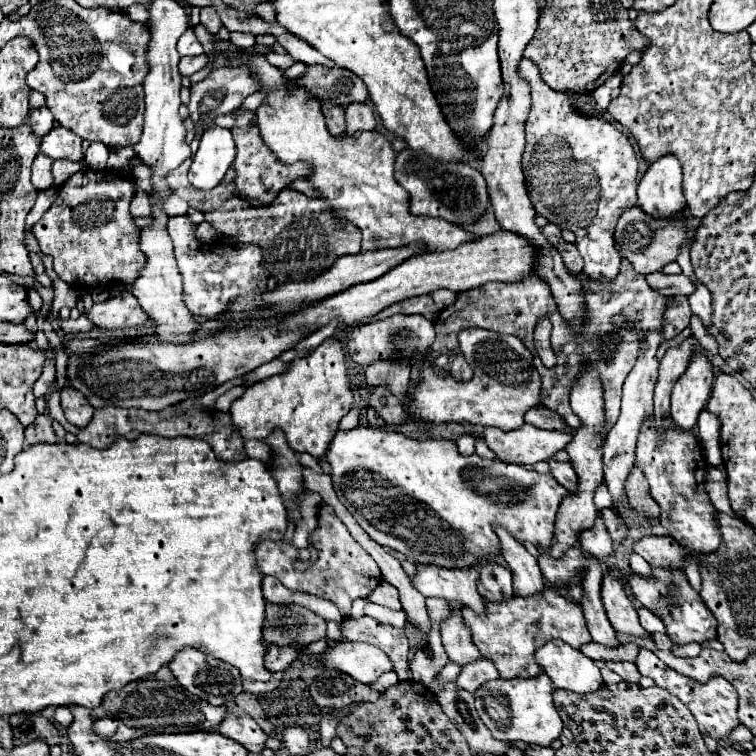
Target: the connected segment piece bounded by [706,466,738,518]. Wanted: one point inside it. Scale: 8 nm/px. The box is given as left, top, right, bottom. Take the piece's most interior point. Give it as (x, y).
(715, 480)

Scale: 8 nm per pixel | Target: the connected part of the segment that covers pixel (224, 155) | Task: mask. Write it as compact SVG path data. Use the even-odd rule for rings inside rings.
M210 126L200 138L200 148L192 158L188 180L194 188L212 190L232 166L234 156L236 144L232 132L228 128Z

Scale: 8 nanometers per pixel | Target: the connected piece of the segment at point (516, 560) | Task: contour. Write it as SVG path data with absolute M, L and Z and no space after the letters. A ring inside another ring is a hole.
M496 528L496 532L502 542L502 556L512 572L514 594L522 598L542 594L544 580L536 558L522 544L518 544L504 528Z

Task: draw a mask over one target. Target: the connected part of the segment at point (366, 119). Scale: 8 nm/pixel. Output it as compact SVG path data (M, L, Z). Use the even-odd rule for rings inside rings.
M352 102L346 108L346 130L348 132L358 132L358 130L374 130L376 120L372 110L362 104L362 102Z

